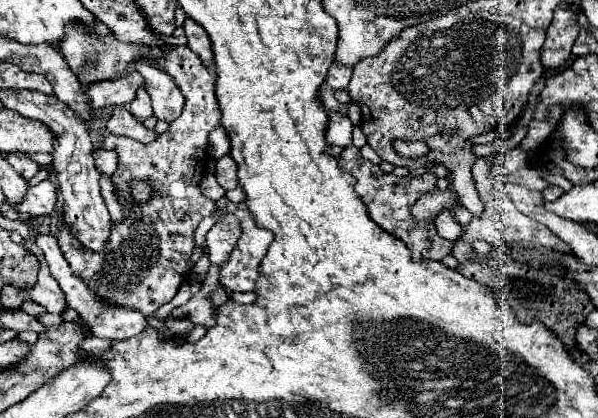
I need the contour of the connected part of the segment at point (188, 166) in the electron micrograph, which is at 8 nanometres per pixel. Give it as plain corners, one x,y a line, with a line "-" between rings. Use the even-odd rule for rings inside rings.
171,47
167,59
157,61
157,65
159,65
165,73
169,73
169,75
173,77
173,81
177,83
177,87
179,87
181,93
185,95
185,109
183,109
181,117
175,119
175,121
169,125
169,129
167,129
165,133
161,133
153,143
143,145
143,143
137,143
137,141
133,141
133,139
127,139
127,163
125,163
125,165
119,165
117,171
113,173
113,193
115,193
115,199
117,199
117,203
121,205
121,211
123,211
125,217
123,217
123,221
113,221
113,231
111,231
109,243
105,243
105,251
99,251
99,253
95,253
95,251
85,251
85,247
81,247
81,243
77,243
77,239
73,239
73,233
65,227
63,217
61,217
61,221
57,223
57,241
59,241
61,249
63,249
63,255
65,255
67,263
71,265
73,273
75,273
77,277
81,277
81,279
87,283
87,287
89,287
91,291
97,291
97,295
101,295
101,299
105,299
105,303
117,303
119,307
133,307
133,311
141,311
145,317
147,317
147,315
153,315
161,305
169,303
169,301
175,297
175,293
179,291
179,287
185,283
187,271
193,269
193,263
189,265
189,259
191,259
191,255
193,255
193,251
195,251
193,231
195,231
195,227
197,227
205,217
209,217
209,215
215,213
215,203
213,203
211,199
207,199
207,197
199,191
199,181
203,179
203,175
205,175
205,171
207,171
207,163
209,163
209,151
207,151
207,147
209,147
209,133
211,133
213,127
217,127
219,121
221,121
221,109
219,109
219,105
217,105
215,91
213,91
213,87
215,87
215,73
213,73
209,67
205,67
205,63
203,63
189,47
-
133,179
147,179
147,181
151,183
153,197
151,197
149,201
133,201
133,195
131,195
131,181
133,181

